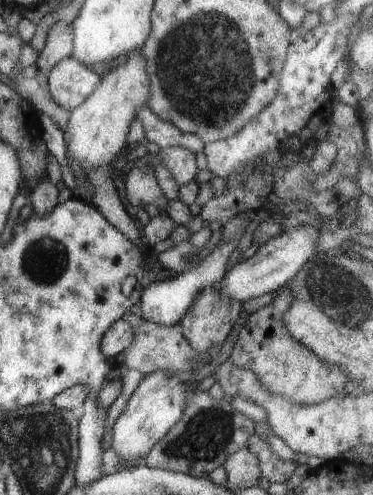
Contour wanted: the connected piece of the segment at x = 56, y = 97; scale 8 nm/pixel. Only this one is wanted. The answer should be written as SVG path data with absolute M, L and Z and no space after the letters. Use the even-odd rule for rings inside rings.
M69 57L52 68L47 82L54 104L71 112L96 90L101 76Z

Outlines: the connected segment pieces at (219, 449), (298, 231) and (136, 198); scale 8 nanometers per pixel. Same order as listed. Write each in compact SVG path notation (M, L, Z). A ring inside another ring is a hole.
M198 392L186 404L186 410L174 426L158 441L145 457L148 467L208 478L208 474L223 465L232 452L242 448L252 434L255 423L236 411L229 400L215 400L206 392Z
M310 225L298 226L289 232L282 232L282 234L264 243L252 258L240 260L236 266L228 267L219 284L220 292L241 303L276 292L292 281L304 267L304 264L314 257L317 252L316 244L319 232L320 230Z
M147 163L147 167L142 168L129 167L128 178L126 178L126 191L128 194L128 200L134 207L142 207L148 204L158 205L161 208L167 204L167 198L163 194L158 180L154 177L154 170L152 165Z

